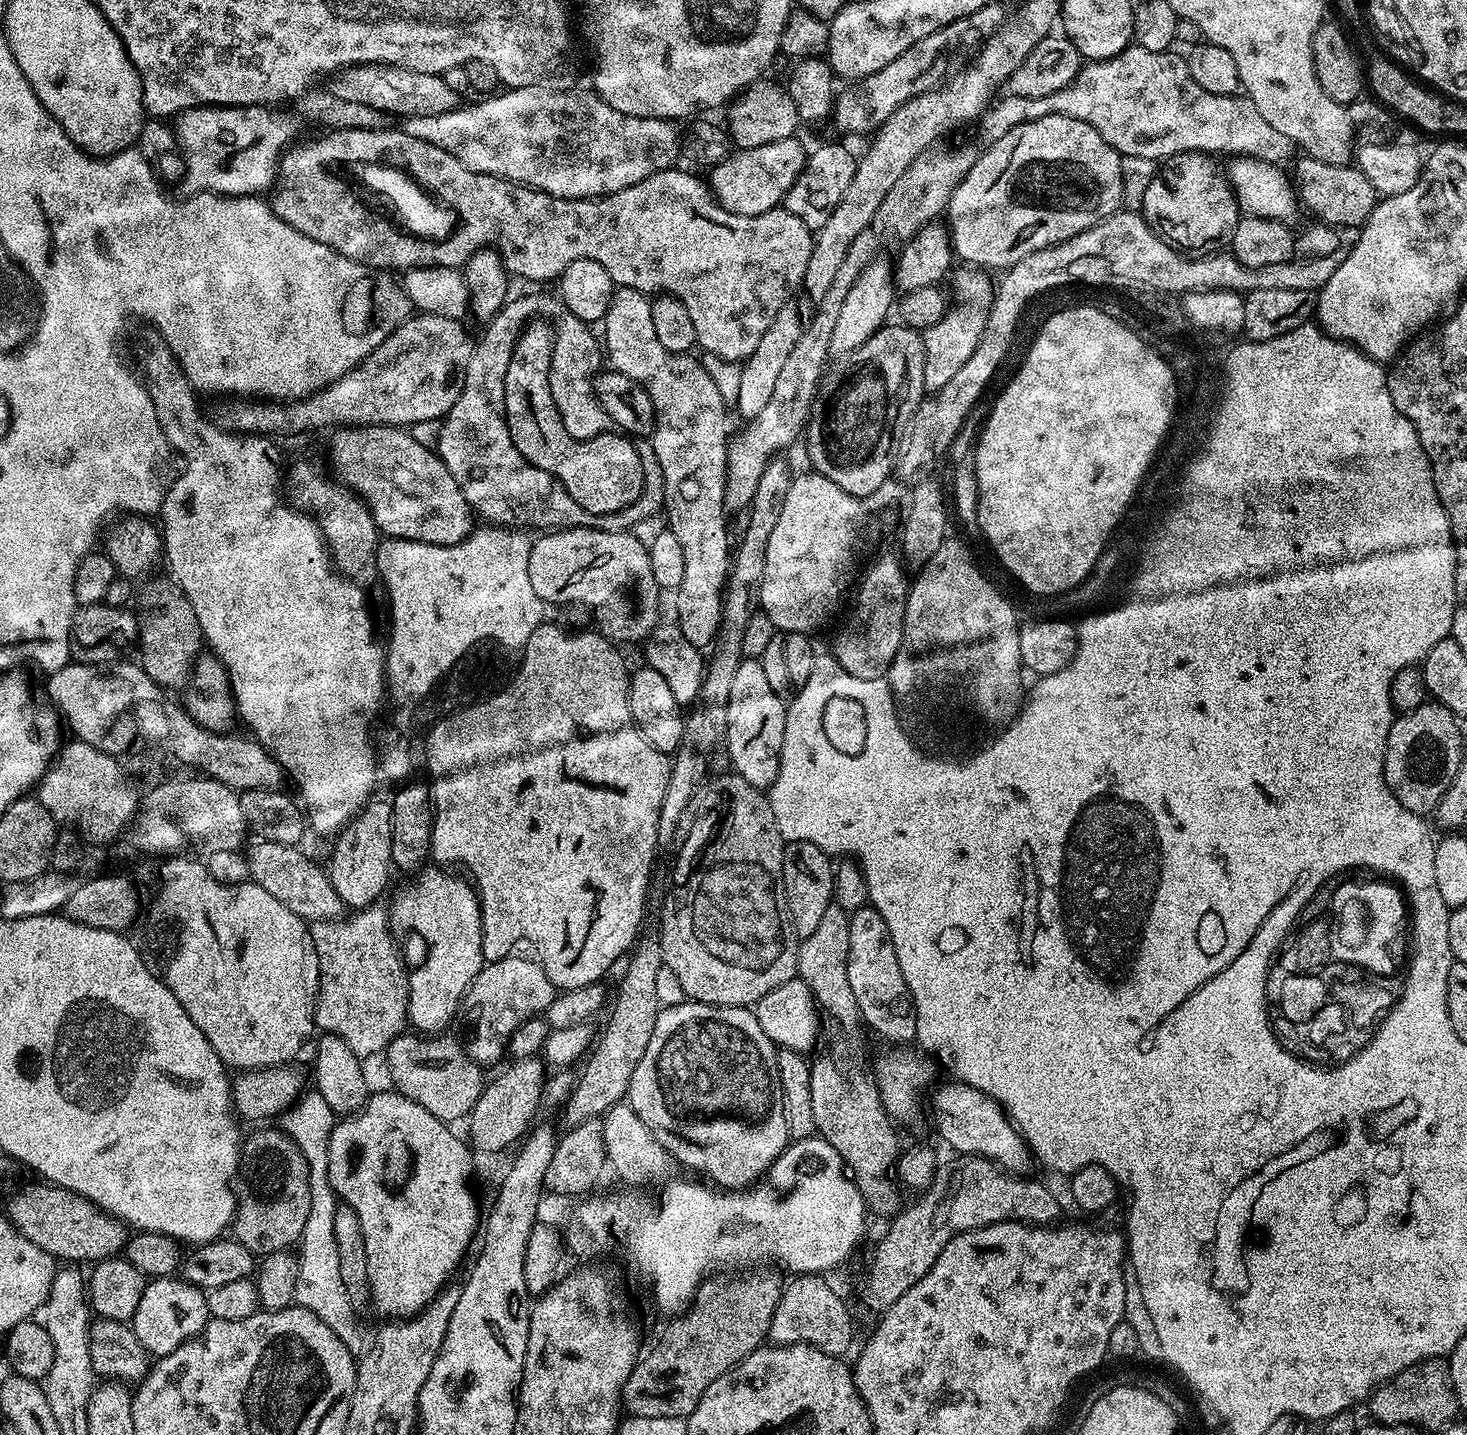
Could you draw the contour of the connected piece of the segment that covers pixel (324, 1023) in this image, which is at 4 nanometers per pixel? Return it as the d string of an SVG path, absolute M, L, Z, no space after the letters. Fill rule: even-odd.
M380 906L370 908L362 908L353 911L351 914L345 914L339 920L318 920L311 925L312 945L316 951L314 963L320 971L320 989L314 992L314 1024L321 1033L331 1034L342 1038L342 1042L346 1042L346 1046L350 1046L350 1050L354 1050L354 1054L361 1058L367 1056L376 1056L383 1053L390 1046L390 1042L401 1032L409 1027L408 1022L408 974L409 969L404 968L404 964L400 961L400 956L396 953L396 944L392 941L392 936L388 933L388 924L390 925L390 916L387 911L384 912Z

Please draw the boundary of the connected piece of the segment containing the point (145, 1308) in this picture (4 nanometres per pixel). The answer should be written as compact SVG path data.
M170 1275L152 1278L145 1283L138 1310L134 1310L130 1323L138 1342L142 1342L149 1354L159 1358L178 1350L178 1346L190 1338L199 1336L209 1319L205 1289Z

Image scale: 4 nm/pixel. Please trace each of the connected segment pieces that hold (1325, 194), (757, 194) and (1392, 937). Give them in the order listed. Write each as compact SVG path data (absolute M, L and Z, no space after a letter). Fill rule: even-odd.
M1304 154L1295 161L1294 183L1301 205L1313 212L1317 221L1333 225L1341 230L1359 230L1368 223L1376 205L1378 194L1370 186L1370 178L1352 164L1331 164Z
M791 136L790 138L782 138L782 142L733 151L723 162L710 169L710 176L712 176L710 187L716 201L734 214L746 214L747 216L766 214L771 208L781 207L790 186L794 186L798 174L802 174L804 169L806 148L804 152L803 146L798 141L799 139L796 136Z
M1388 878L1372 879L1376 880L1337 883L1330 911L1332 960L1345 960L1345 965L1359 968L1376 978L1392 978L1399 968L1401 971L1406 960L1406 945L1410 940L1410 909L1399 884Z

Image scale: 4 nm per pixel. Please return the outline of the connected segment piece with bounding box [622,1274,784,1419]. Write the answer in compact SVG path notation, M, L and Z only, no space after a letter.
M750 1274L730 1280L716 1279L720 1278L705 1279L696 1292L692 1307L669 1323L671 1325L650 1355L647 1353L637 1361L626 1386L623 1387L622 1406L627 1415L644 1418L687 1418L711 1382L740 1364L753 1350L765 1343L770 1320L783 1292L783 1281L772 1274Z

